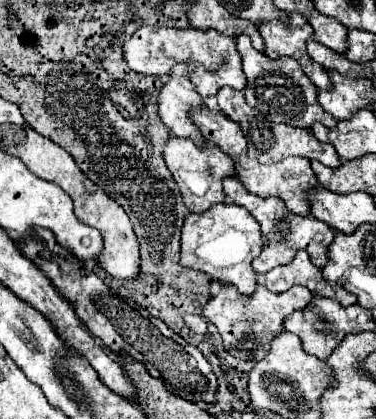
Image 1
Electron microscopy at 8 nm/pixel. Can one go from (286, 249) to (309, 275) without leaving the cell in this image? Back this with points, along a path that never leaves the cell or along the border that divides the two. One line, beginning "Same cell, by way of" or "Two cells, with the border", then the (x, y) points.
Two cells, with the border (261, 278), (268, 271), (276, 267), (292, 263), (297, 252), (301, 250), (306, 250), (312, 263), (322, 270)

